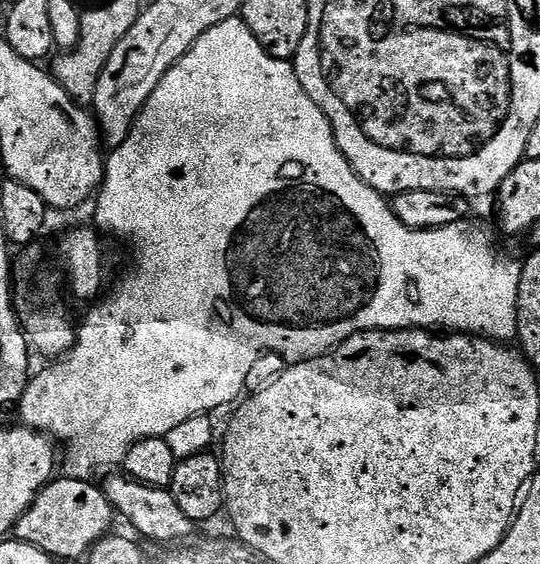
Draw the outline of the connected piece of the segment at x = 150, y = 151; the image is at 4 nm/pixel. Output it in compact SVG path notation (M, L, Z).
M240 18L225 20L216 26L212 26L212 30L205 32L170 67L168 74L164 74L160 86L156 86L156 90L150 95L148 102L134 119L134 125L126 141L119 148L115 148L109 153L106 160L106 170L102 179L102 187L96 194L97 200L98 205L94 208L95 222L93 221L93 223L103 233L111 232L112 235L119 236L120 239L127 240L130 243L130 248L134 251L134 269L115 286L110 300L103 299L101 302L95 303L91 307L95 308L83 318L82 324L80 320L76 328L73 348L65 356L55 359L51 363L54 364L51 368L46 368L43 372L35 371L31 375L28 386L24 390L24 398L16 405L16 412L18 412L19 418L22 419L19 421L25 427L32 428L35 432L40 432L53 438L59 445L62 443L70 447L69 475L76 480L98 478L94 476L99 476L99 478L105 477L107 474L121 469L124 458L128 458L128 450L132 450L132 446L136 446L136 442L140 442L144 438L156 438L157 436L165 438L169 432L176 430L176 426L180 426L180 422L188 422L188 418L214 414L217 408L222 408L225 404L232 403L231 405L233 405L246 392L248 370L252 370L252 362L256 362L256 358L260 358L265 352L280 354L280 358L284 358L287 365L291 365L303 364L306 360L315 360L317 356L325 356L326 353L333 352L339 344L343 344L348 338L352 338L361 332L376 332L379 330L441 330L446 334L481 336L483 340L493 340L495 342L513 341L518 334L518 291L520 290L520 274L522 273L521 263L517 259L514 261L509 260L506 256L498 256L493 242L490 241L489 234L477 232L474 228L466 228L470 226L453 224L447 228L436 228L433 230L419 230L404 226L404 222L400 222L400 218L396 218L391 201L383 196L382 193L372 190L372 186L365 184L356 174L356 170L352 170L352 166L338 148L338 143L328 118L322 113L320 106L316 106L316 102L312 102L312 98L308 98L304 86L300 86L300 78L294 73L293 63L289 60L277 60L269 56L264 50L264 46L260 46L260 42L252 34L252 30L248 30L248 26Z

